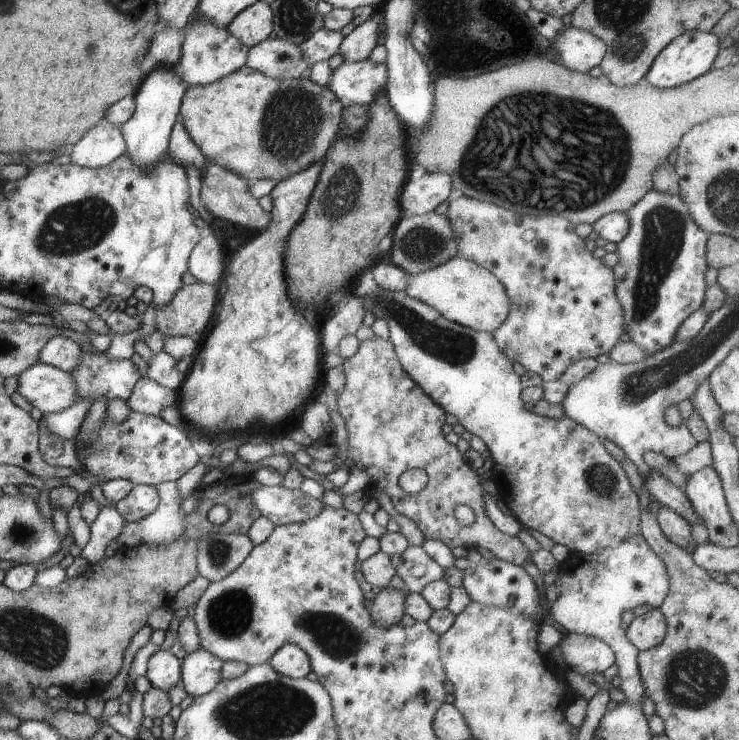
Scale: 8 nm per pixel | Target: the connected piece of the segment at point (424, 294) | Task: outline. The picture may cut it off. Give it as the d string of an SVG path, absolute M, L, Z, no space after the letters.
M454 255L434 268L410 274L410 282L404 292L418 302L433 308L447 321L491 333L508 314L508 301L503 286L489 271L466 259Z

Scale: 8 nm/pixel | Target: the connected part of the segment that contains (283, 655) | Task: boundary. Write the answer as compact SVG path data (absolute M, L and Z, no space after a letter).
M284 643L267 662L277 673L291 679L304 678L311 671L307 654L294 643Z

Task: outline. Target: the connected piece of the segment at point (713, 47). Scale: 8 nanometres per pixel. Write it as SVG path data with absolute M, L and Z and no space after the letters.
M688 31L677 36L657 54L643 80L659 89L671 89L703 75L719 52L717 36L710 32Z

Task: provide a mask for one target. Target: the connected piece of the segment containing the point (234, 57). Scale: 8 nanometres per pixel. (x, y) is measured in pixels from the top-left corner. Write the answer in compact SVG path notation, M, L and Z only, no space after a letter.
M191 16L183 30L185 37L182 41L181 55L171 70L187 88L206 86L244 67L249 48L242 46L225 29L219 29L208 21L199 21Z

